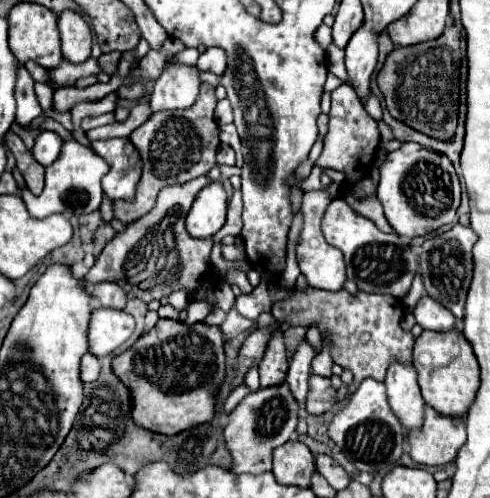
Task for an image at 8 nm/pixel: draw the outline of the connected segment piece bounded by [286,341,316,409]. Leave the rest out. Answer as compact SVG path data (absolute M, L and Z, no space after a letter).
M302 341L300 347L296 349L292 361L290 361L290 369L288 369L288 377L286 383L292 391L292 397L296 399L298 407L304 409L304 401L306 401L306 393L308 393L308 377L310 377L310 363L314 359L314 349Z

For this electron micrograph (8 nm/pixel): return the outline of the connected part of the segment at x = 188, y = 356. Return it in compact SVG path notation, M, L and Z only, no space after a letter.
M160 319L154 329L142 335L132 349L126 349L112 361L112 373L130 389L132 419L138 427L160 435L178 435L194 425L206 423L214 415L214 397L224 381L224 335L220 327L196 323L192 327L182 321Z

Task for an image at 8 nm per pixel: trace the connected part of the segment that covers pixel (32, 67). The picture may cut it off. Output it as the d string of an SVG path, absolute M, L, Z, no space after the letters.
M26 63L26 67L28 67L30 75L32 75L32 77L34 77L38 83L44 83L44 85L48 85L48 83L50 83L48 69L44 69L42 65L36 65L36 63Z

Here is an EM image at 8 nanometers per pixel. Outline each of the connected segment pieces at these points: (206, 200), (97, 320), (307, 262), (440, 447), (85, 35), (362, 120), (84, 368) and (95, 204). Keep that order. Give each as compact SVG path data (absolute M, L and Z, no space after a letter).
M220 181L208 183L194 199L186 219L186 229L192 237L212 237L226 223L228 199Z
M94 309L88 325L88 351L96 357L110 355L134 331L134 317L126 311Z
M304 191L302 207L300 207L300 213L304 215L304 225L302 225L300 237L296 241L296 261L298 261L302 275L308 279L310 287L324 289L324 291L338 291L338 289L342 289L342 285L346 281L346 265L344 265L340 251L326 243L321 231L322 215L330 201L332 199L326 191Z
M426 405L424 427L412 435L410 441L410 457L416 463L438 467L452 463L456 451L464 445L466 425L462 417L444 417Z
M64 11L64 15L58 17L58 29L60 29L60 41L62 41L62 55L70 63L84 63L90 57L90 43L92 33L82 19L82 15Z
M340 85L336 91L332 91L332 109L330 109L328 117L330 117L330 125L328 125L328 133L324 137L324 149L322 149L316 165L320 169L342 171L346 175L344 199L352 205L352 209L356 213L372 219L378 225L378 229L382 229L386 233L394 233L394 229L386 221L386 217L382 213L382 205L376 197L368 197L362 201L352 197L352 187L370 173L370 167L374 163L374 157L376 157L376 151L380 145L380 131L378 131L376 121L366 113L364 105L360 103L360 99L356 97L356 93L350 85Z
M86 353L82 357L82 365L80 365L80 379L82 379L82 383L96 381L98 373L100 373L100 361L96 357L92 357L90 353Z
M70 139L64 141L62 151L58 159L46 167L46 185L40 195L32 195L28 189L22 191L22 199L28 207L28 213L32 217L44 219L52 213L74 213L74 215L86 215L96 209L100 209L102 203L102 187L100 179L110 171L110 165L94 153L90 147L80 145L78 141Z

